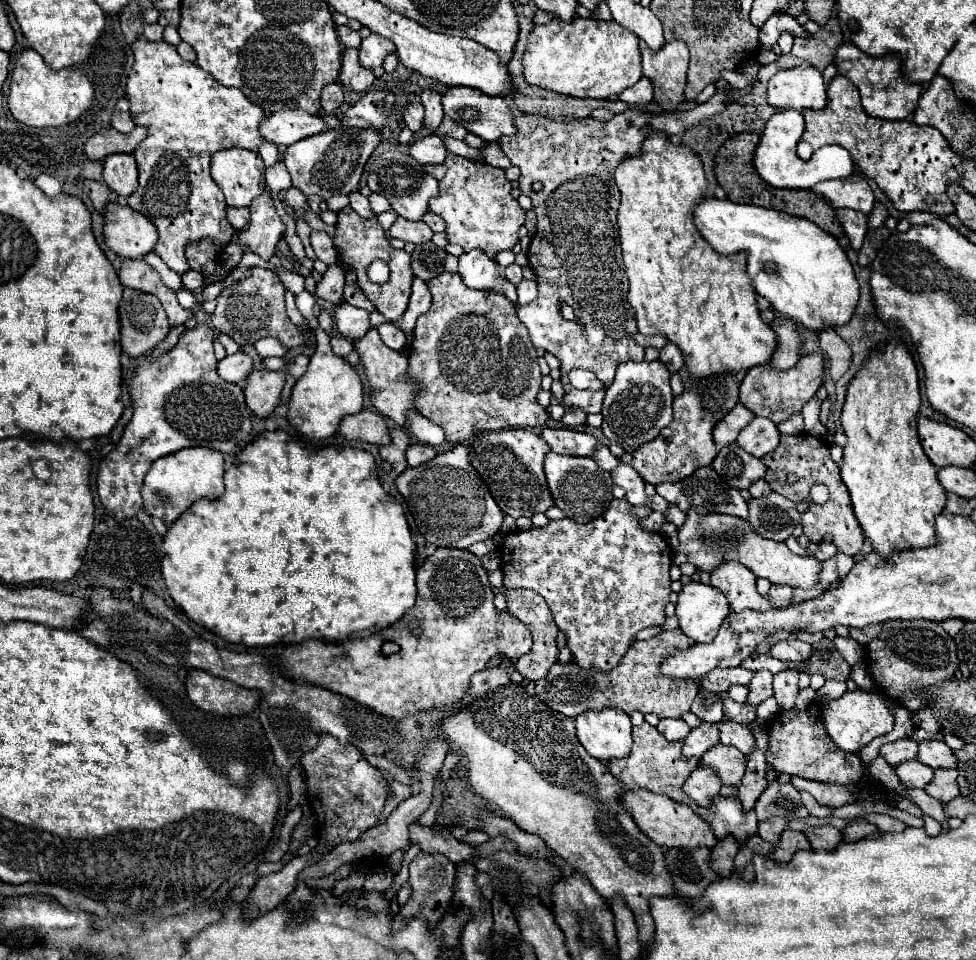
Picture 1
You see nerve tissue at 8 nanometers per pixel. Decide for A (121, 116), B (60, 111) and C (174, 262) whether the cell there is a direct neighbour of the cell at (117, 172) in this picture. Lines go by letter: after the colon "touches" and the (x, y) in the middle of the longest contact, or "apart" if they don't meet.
A: apart
B: apart
C: touches (138, 175)

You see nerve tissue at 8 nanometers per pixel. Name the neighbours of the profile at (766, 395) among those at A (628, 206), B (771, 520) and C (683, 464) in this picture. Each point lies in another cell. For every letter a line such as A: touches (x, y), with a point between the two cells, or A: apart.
A: touches (756, 366)
B: apart
C: touches (738, 393)

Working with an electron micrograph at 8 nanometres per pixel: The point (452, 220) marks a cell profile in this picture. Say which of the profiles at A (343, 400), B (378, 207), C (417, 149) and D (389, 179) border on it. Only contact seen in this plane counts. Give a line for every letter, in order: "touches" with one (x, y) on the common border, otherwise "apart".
A: apart
B: apart
C: touches (438, 163)
D: touches (437, 185)

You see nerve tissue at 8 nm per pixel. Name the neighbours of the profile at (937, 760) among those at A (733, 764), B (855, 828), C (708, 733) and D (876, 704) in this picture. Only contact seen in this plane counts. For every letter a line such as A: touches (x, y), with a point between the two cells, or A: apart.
A: apart
B: apart
C: apart
D: apart

